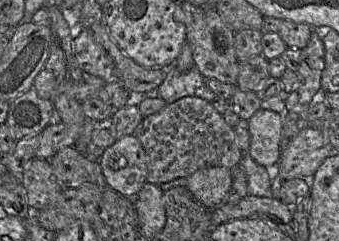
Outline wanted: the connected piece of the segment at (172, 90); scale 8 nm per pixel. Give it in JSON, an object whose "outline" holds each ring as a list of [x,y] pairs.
{"outline":[[[175,63],[161,69],[165,70],[165,79],[158,86],[156,94],[167,104],[187,96],[199,97],[210,102],[216,95],[207,86],[205,77],[196,65],[187,72],[179,71]]]}

